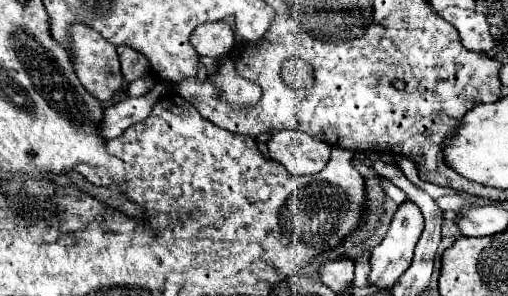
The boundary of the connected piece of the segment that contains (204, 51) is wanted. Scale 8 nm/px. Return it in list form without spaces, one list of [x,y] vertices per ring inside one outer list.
[[[225,21],[197,25],[195,31],[191,33],[191,45],[201,57],[219,59],[231,51],[233,43],[235,43],[233,29]]]

